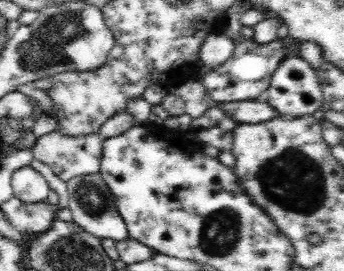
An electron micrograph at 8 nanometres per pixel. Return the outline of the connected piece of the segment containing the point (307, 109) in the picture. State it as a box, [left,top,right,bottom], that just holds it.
[262,38,324,117]

